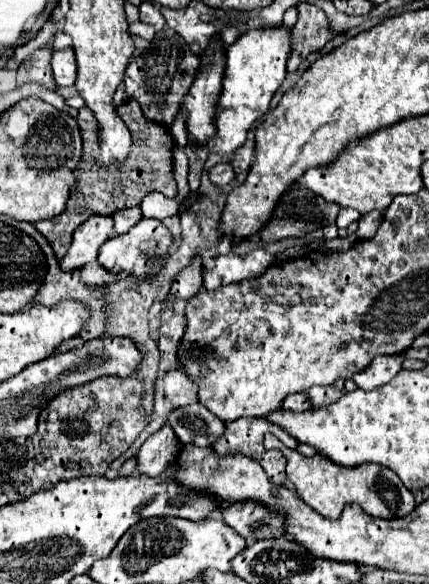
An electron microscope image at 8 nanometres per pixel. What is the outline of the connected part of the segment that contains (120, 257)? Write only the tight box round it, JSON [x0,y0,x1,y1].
[98,219,174,281]

